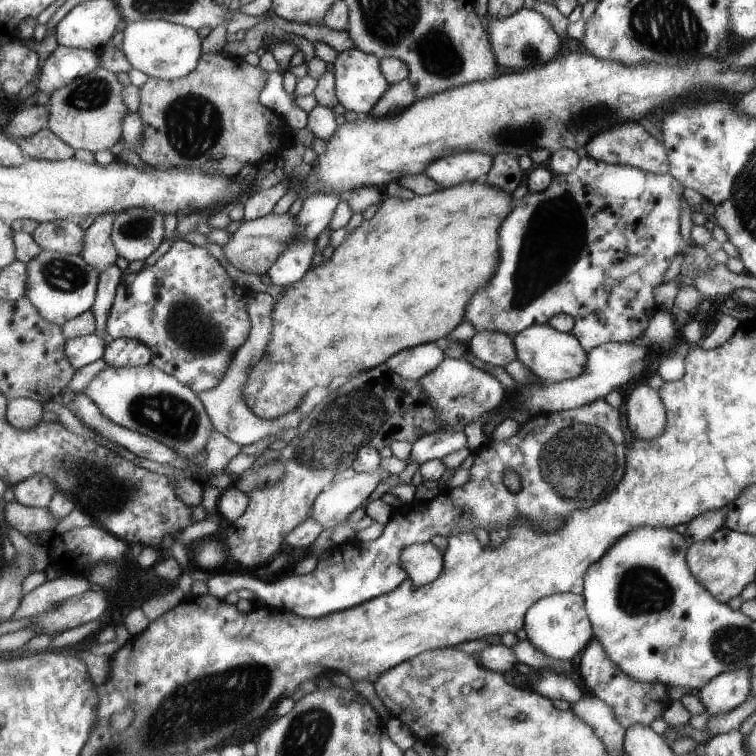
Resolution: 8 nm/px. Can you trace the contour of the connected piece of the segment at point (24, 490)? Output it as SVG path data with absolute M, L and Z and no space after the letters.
M40 474L30 476L12 489L16 502L30 508L48 507L52 496L57 492L52 480L48 480L46 476L40 476Z

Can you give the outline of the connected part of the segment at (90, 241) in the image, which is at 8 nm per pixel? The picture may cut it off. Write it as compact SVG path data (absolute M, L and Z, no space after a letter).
M104 214L95 218L95 222L85 230L82 238L82 252L80 256L92 268L96 268L98 273L103 272L116 263L118 252L114 247L111 233L113 223L117 216L114 214Z

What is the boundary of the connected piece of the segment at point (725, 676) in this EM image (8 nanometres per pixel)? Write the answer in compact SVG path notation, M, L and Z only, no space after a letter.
M736 668L716 676L711 683L698 691L706 711L726 714L738 708L751 694L750 668Z

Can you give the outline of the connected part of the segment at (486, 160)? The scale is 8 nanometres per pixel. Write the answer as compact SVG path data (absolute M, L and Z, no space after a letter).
M466 151L432 160L422 174L436 182L440 188L446 189L484 179L493 167L491 154Z

